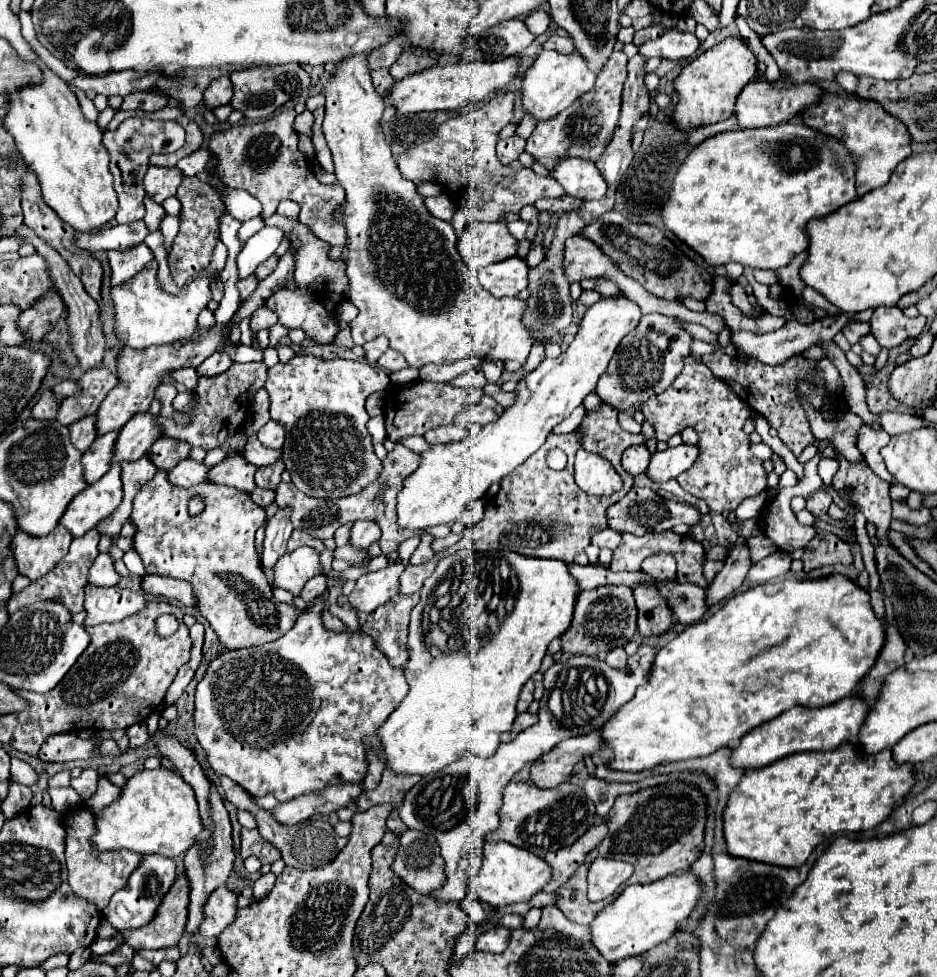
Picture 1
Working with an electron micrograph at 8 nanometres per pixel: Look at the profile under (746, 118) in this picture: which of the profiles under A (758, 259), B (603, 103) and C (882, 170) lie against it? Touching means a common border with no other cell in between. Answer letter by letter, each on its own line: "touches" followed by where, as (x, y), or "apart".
A: touches (765, 126)
B: apart
C: touches (810, 105)

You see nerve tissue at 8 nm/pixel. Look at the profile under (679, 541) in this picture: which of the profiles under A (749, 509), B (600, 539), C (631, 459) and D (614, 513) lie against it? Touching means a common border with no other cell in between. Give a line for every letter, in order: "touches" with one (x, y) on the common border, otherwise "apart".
A: apart
B: touches (619, 542)
C: apart
D: touches (646, 533)

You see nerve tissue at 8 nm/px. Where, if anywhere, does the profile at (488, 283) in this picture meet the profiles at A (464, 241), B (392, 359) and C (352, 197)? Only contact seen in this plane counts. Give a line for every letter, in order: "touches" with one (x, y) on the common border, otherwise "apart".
A: touches (498, 261)
B: apart
C: touches (492, 294)

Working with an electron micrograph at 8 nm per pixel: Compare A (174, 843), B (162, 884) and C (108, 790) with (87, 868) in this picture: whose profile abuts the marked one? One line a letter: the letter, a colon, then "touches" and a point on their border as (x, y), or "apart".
A: touches (108, 851)
B: touches (125, 884)
C: touches (88, 810)

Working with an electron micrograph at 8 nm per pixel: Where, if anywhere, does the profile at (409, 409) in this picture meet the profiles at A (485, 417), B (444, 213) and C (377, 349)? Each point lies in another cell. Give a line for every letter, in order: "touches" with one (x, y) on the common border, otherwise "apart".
A: touches (463, 410)
B: apart
C: apart

